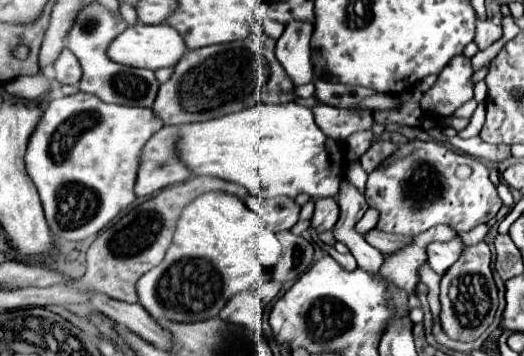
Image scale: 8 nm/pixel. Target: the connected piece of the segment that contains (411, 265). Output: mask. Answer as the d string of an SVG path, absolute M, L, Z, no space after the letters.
M439 224L433 226L425 232L421 232L419 236L413 238L413 242L409 246L405 246L403 250L391 254L385 260L385 266L381 268L381 272L391 278L391 282L395 282L397 286L403 286L407 292L415 290L415 286L419 284L417 278L417 268L425 262L425 246L433 240L451 240L455 234L455 230L451 226Z

